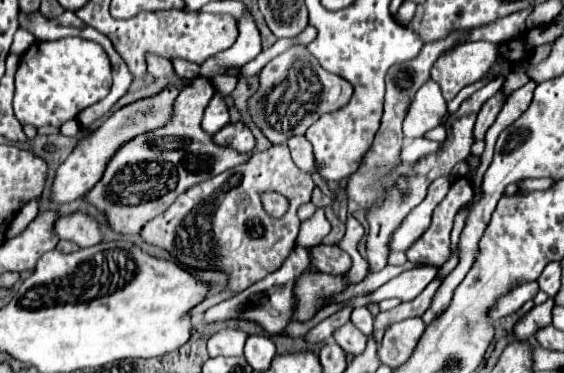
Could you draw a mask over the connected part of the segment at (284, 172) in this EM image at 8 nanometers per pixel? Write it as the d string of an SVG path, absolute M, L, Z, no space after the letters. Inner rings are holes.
M272 144L268 150L252 152L252 156L244 164L238 164L238 166L234 166L210 180L204 180L204 182L192 186L188 192L180 194L178 200L164 214L146 222L140 236L146 244L164 248L180 266L192 266L196 270L224 272L228 276L226 290L238 294L238 292L246 290L248 286L252 286L254 282L268 276L270 272L274 272L276 268L280 268L280 264L294 250L296 238L300 232L300 220L296 216L296 210L302 204L310 202L312 190L314 190L312 174L302 172L292 162L290 152L288 152L288 144ZM264 192L280 192L290 200L290 208L284 218L274 220L266 214L266 210L262 208L262 194Z

